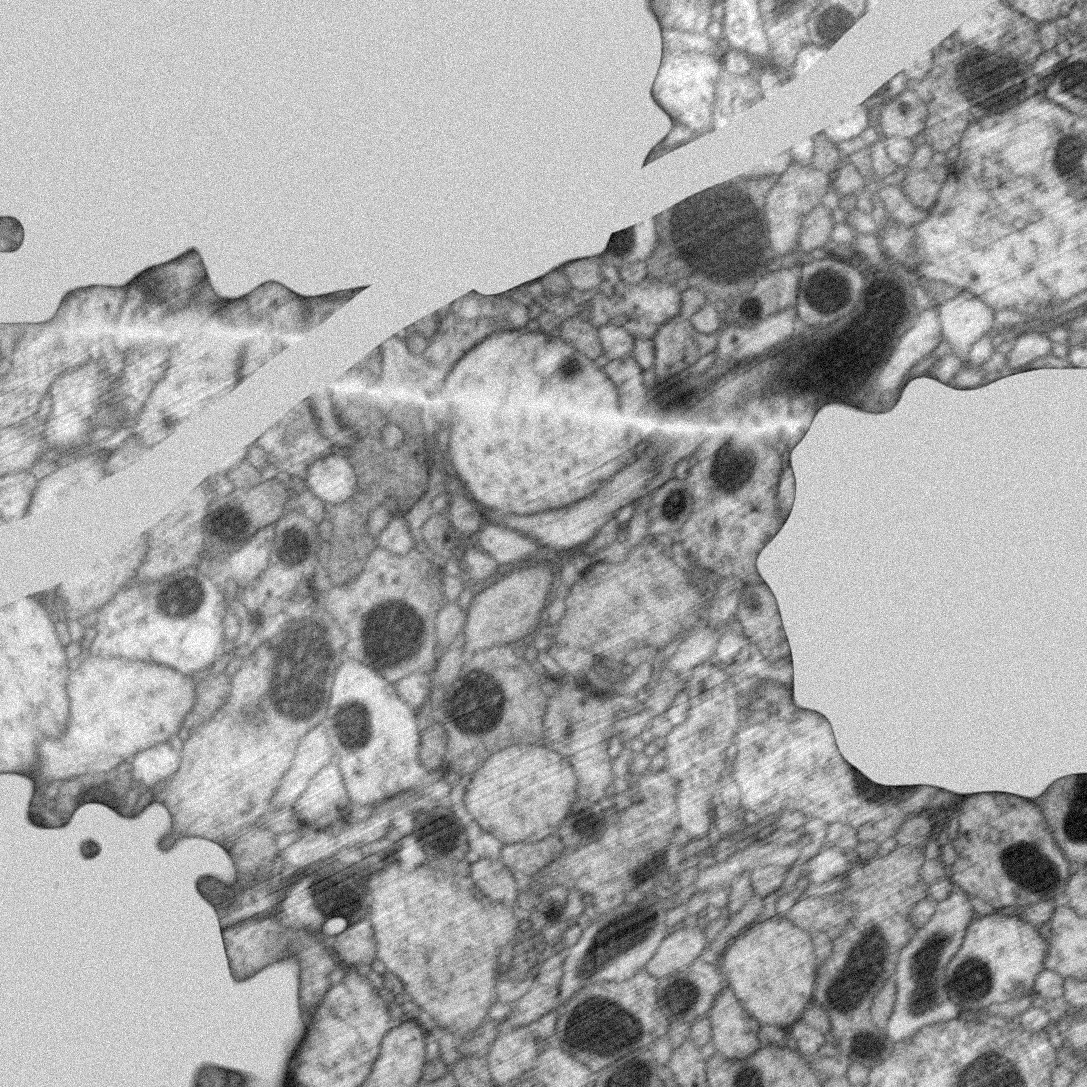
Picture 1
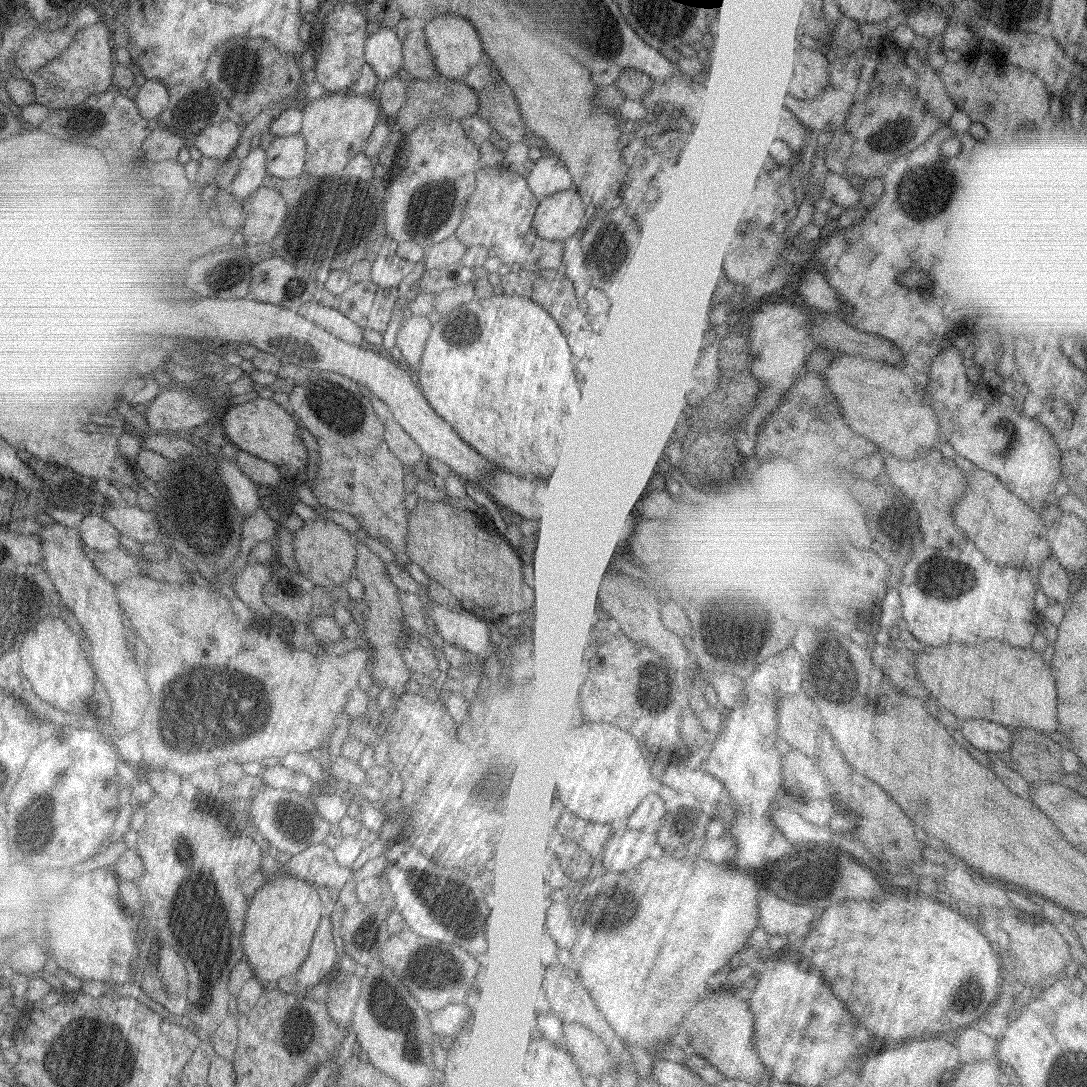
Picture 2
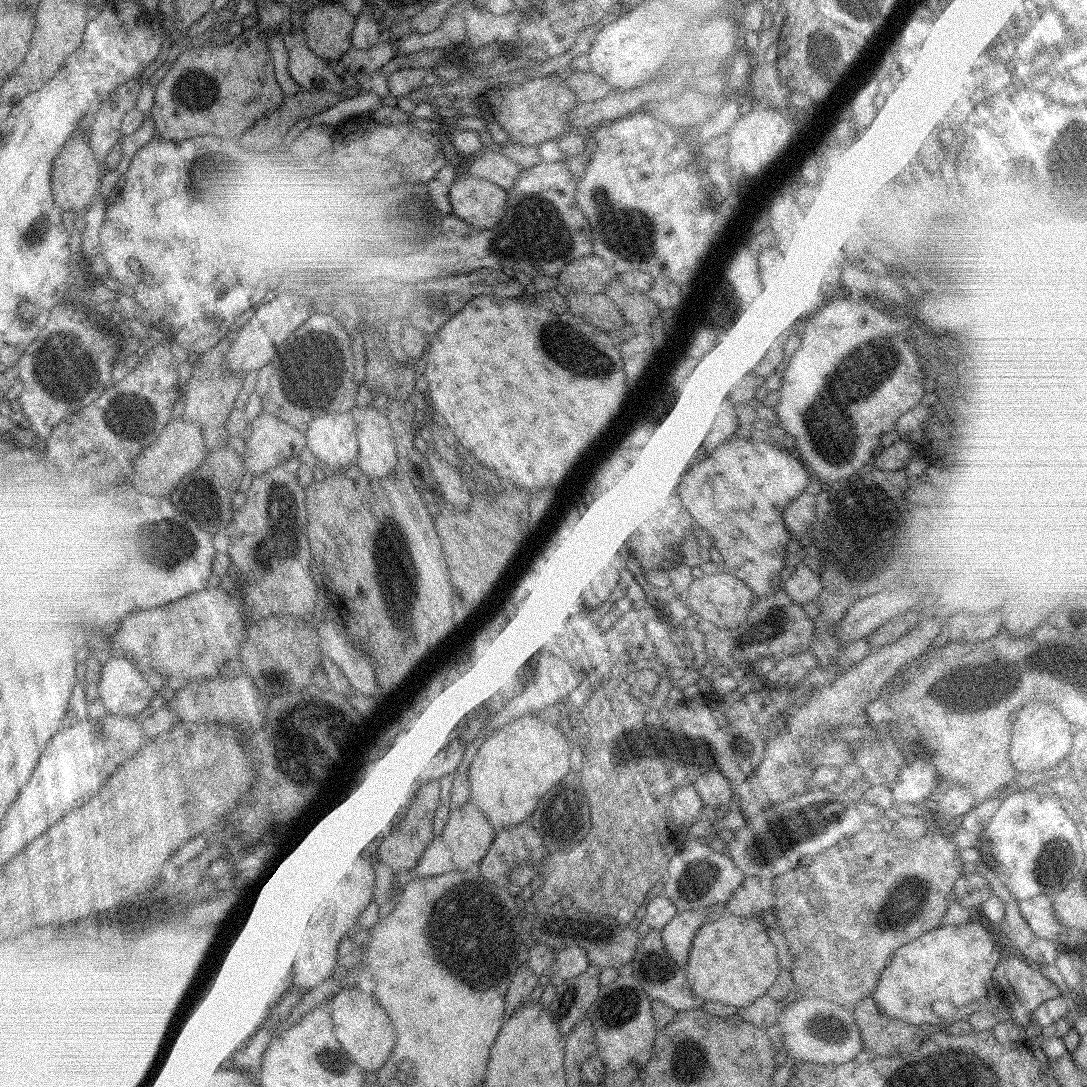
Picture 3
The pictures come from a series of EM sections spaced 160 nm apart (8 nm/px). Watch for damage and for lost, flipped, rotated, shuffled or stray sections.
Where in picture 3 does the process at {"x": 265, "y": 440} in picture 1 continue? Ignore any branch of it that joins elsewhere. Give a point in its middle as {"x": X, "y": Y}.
{"x": 311, "y": 372}

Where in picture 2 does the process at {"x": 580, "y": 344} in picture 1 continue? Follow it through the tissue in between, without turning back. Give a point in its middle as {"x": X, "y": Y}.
{"x": 461, "y": 294}

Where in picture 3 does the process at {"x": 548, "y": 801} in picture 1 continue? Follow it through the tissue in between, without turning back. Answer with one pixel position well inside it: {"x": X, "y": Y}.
{"x": 510, "y": 774}

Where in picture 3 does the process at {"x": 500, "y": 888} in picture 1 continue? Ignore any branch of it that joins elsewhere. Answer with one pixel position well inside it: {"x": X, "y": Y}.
{"x": 470, "y": 839}

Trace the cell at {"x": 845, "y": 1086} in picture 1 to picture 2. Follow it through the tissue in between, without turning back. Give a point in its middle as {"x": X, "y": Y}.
{"x": 221, "y": 1076}

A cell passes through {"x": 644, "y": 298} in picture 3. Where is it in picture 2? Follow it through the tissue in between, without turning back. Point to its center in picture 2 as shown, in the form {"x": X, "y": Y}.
{"x": 448, "y": 252}

